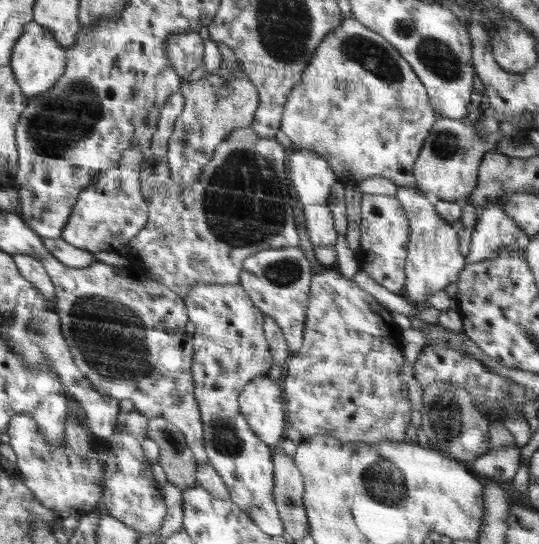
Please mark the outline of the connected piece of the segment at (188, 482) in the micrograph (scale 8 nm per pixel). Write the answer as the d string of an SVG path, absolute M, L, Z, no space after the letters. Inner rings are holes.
M163 417L150 418L147 425L147 437L152 438L160 449L160 456L157 465L162 466L165 471L167 482L170 482L180 490L185 491L196 486L197 463L191 450L186 446L184 434L170 421Z

